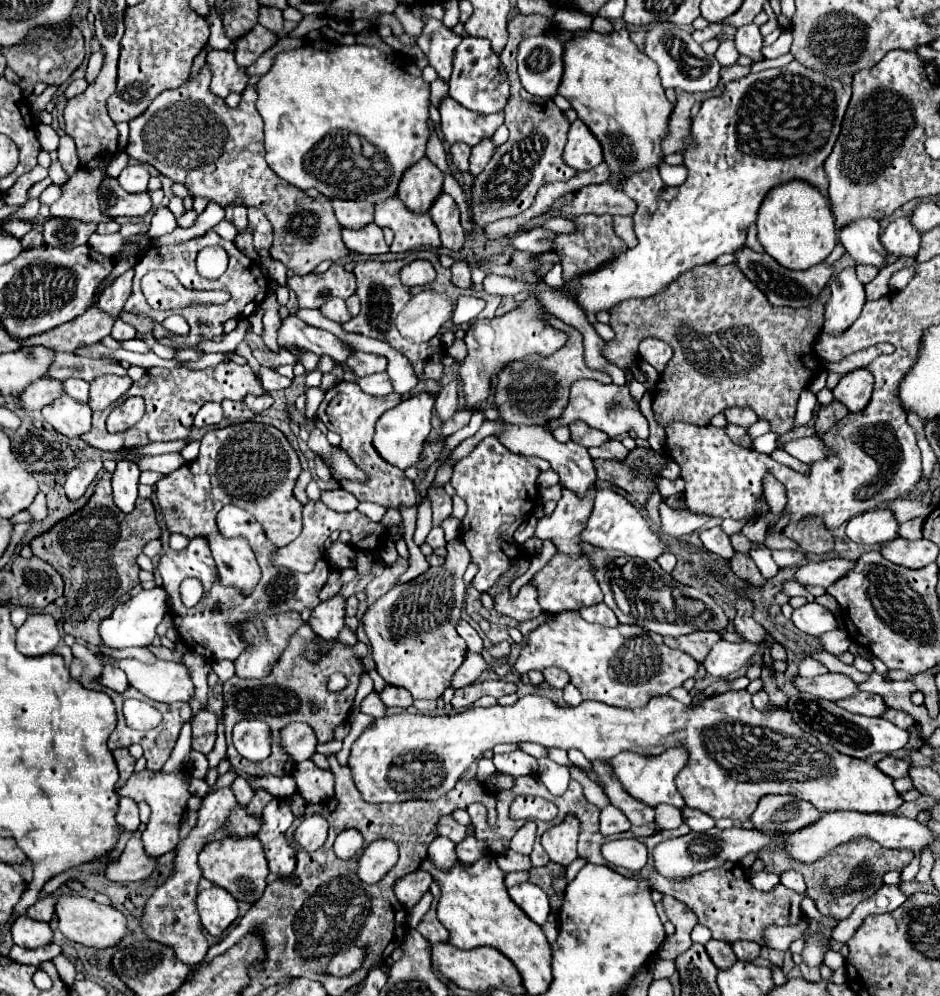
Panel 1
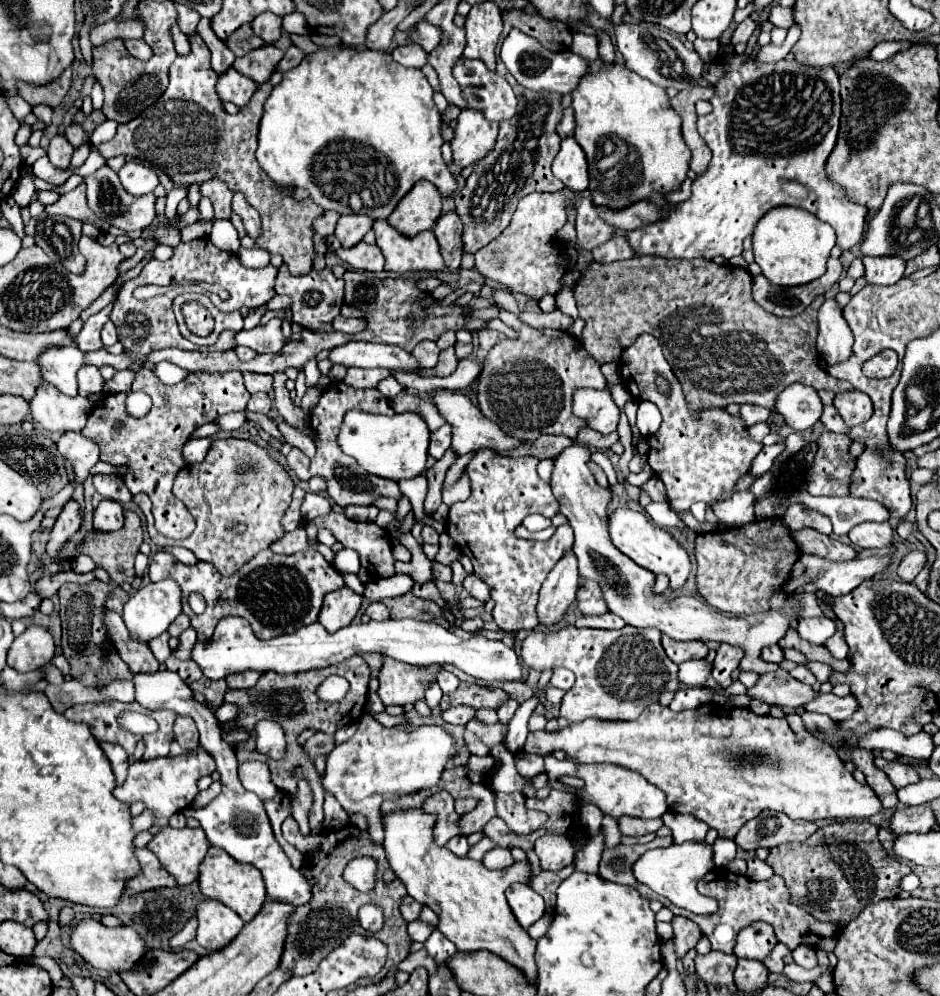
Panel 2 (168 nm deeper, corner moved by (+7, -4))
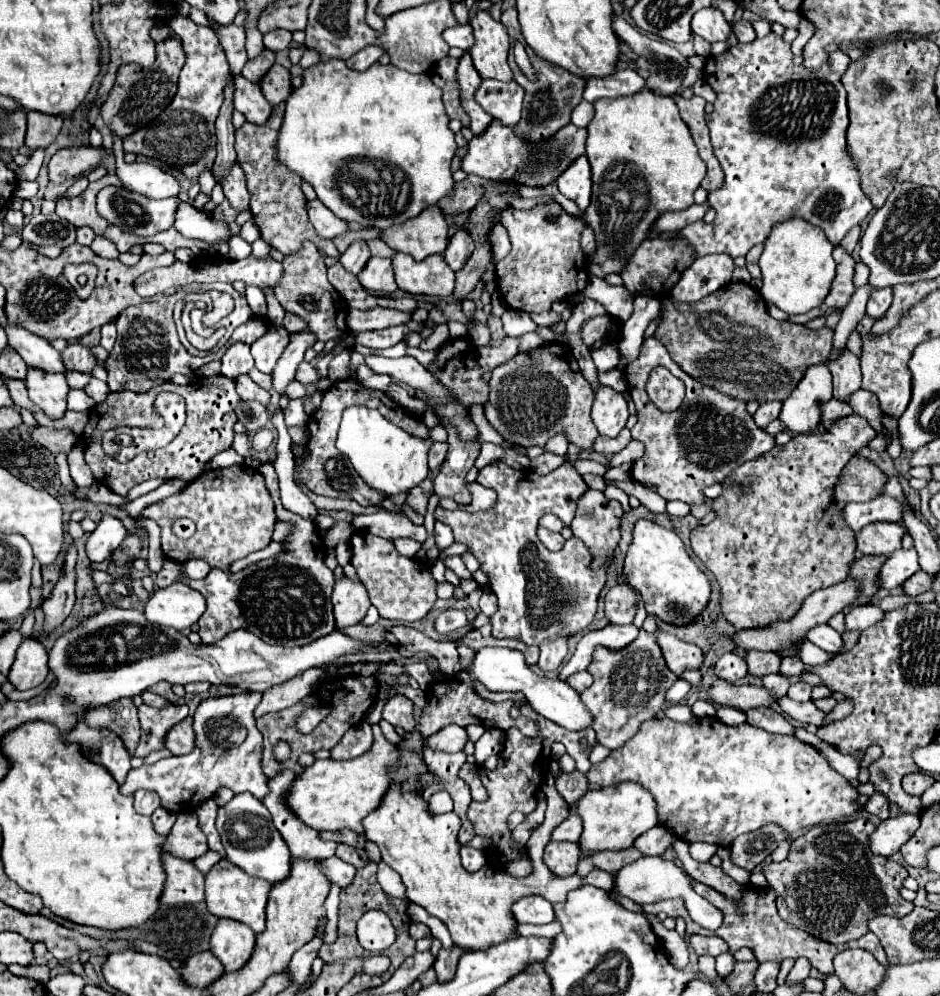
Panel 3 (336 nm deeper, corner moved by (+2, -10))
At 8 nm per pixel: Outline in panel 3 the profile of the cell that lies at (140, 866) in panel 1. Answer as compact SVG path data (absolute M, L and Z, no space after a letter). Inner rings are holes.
M163 854L163 866L167 872L167 882L163 888L161 904L199 904L205 900L203 880L205 876L195 868L193 862L173 858Z

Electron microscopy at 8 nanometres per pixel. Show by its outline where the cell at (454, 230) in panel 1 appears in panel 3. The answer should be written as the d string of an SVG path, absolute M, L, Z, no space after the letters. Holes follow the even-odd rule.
M459 230L451 240L449 240L449 246L443 254L445 262L449 264L451 270L461 270L465 266L465 262L469 260L469 256L473 254L475 250L475 242L473 238L465 232L465 230Z

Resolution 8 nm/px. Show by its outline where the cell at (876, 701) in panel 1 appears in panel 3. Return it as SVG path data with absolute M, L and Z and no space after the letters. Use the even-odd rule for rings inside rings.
M783 696L777 704L785 716L789 716L801 724L821 726L825 720L825 714L821 710L817 710L817 706L813 702L793 702L787 696Z

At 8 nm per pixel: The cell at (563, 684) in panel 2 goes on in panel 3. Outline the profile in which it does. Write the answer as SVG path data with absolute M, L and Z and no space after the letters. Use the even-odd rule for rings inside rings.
M577 672L577 674L569 676L567 682L569 682L569 686L575 688L577 692L583 692L585 688L589 688L589 686L593 684L593 676L591 676L589 672Z

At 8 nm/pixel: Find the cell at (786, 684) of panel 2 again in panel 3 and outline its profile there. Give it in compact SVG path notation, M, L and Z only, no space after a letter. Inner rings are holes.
M715 680L709 690L709 700L717 706L733 706L739 710L749 710L755 706L771 706L777 708L777 700L771 698L767 688L757 688L757 686L737 686L737 684L727 684L725 680Z

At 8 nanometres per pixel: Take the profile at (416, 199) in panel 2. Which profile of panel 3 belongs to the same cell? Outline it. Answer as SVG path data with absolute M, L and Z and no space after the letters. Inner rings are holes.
M437 206L423 210L423 214L411 218L401 226L391 226L383 230L381 238L389 248L409 254L417 262L433 254L443 254L449 244L447 222Z

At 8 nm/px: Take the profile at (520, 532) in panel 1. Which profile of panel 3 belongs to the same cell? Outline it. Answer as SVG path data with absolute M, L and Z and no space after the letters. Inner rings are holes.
M539 528L537 530L537 536L539 540L549 548L549 550L561 550L563 544L565 544L565 538L559 534L559 532L551 532L547 528Z

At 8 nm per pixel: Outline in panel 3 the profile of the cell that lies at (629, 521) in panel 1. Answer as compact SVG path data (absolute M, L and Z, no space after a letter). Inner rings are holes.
M639 520L635 524L623 572L629 586L641 594L647 614L653 614L673 626L687 626L695 622L711 600L709 578L685 552L681 538L673 530L649 520Z

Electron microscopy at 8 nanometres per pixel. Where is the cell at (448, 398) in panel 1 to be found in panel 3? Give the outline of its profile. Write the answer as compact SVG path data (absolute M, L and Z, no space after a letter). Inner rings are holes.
M505 338L499 346L493 348L479 348L477 358L481 362L481 368L485 372L495 370L499 364L511 360L519 352L519 340L517 338Z

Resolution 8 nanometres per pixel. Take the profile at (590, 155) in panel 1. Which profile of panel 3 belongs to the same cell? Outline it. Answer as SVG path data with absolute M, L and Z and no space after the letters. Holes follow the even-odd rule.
M585 156L577 158L577 162L573 162L573 166L569 166L561 178L557 178L557 188L565 198L579 206L579 212L587 210L591 198L591 168Z

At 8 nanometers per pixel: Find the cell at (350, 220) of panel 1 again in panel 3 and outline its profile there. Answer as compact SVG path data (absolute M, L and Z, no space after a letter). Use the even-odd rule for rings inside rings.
M353 242L353 244L347 248L347 252L341 256L339 262L343 264L343 268L345 268L347 272L359 276L361 270L365 268L365 264L369 262L369 258L371 258L371 254L369 254L367 244L365 244L365 242Z

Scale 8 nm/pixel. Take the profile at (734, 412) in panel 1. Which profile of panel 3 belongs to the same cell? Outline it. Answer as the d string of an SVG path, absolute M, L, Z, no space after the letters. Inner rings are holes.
M765 402L759 406L759 410L755 412L753 418L755 418L757 426L765 428L769 422L773 422L779 416L779 412L781 412L781 402Z

